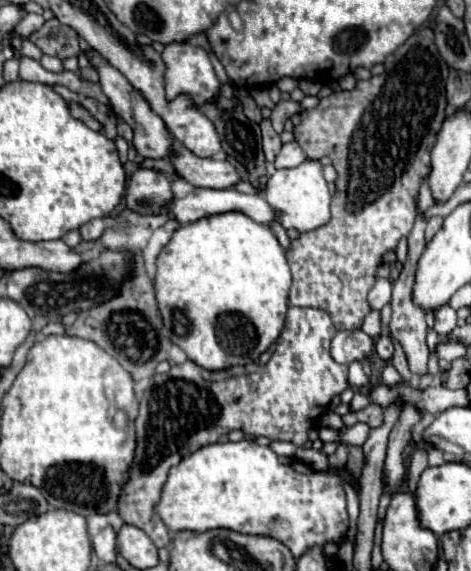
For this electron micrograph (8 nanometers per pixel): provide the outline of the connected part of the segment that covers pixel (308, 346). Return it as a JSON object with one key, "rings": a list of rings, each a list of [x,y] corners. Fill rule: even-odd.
{"rings":[[[291,306],[285,316],[285,328],[267,364],[253,362],[247,366],[233,366],[227,370],[205,370],[195,362],[187,360],[185,364],[171,366],[171,370],[165,374],[155,374],[151,378],[149,388],[143,392],[143,398],[139,400],[139,416],[135,418],[135,430],[137,430],[135,458],[127,470],[129,478],[121,486],[121,494],[117,500],[117,512],[123,518],[123,522],[141,528],[157,548],[165,548],[171,542],[171,534],[165,528],[163,520],[153,510],[153,506],[159,500],[167,472],[171,466],[179,464],[181,458],[189,456],[197,448],[217,442],[221,434],[229,434],[231,430],[239,428],[255,438],[267,436],[269,440],[285,440],[303,446],[307,442],[309,428],[317,424],[317,418],[325,412],[331,398],[343,394],[349,388],[347,366],[337,364],[329,354],[329,342],[335,332],[337,330],[325,310]]]}

